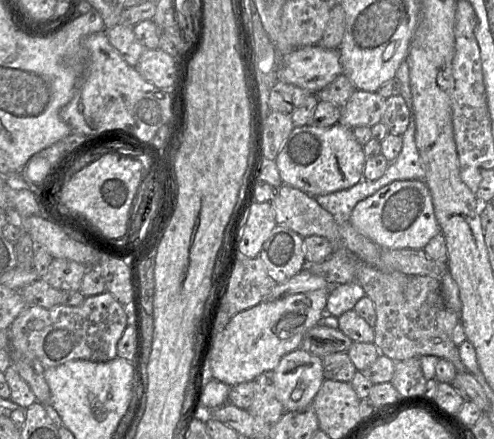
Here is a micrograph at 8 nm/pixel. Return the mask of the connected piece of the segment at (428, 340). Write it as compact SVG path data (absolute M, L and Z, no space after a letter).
M358 261L355 281L361 285L375 306L374 344L380 354L393 361L433 355L451 361L457 372L467 371L461 361L458 346L453 341L453 329L460 322L460 314L446 307L440 278L382 272Z

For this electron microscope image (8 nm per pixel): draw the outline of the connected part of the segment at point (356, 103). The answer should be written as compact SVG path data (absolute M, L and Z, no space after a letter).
M355 90L347 103L340 108L339 124L349 129L357 126L372 127L381 123L385 111L385 100L377 92Z

